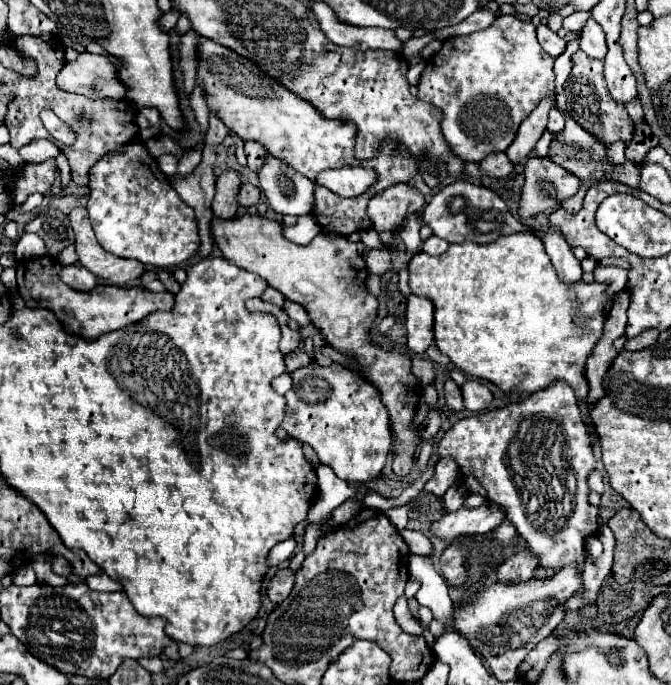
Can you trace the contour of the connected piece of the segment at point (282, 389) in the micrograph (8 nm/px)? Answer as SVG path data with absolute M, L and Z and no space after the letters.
M283 372L281 376L277 376L273 382L271 382L271 386L273 386L273 390L277 392L277 394L285 394L287 390L291 390L291 386L293 386L293 380L291 380L291 374L289 372Z

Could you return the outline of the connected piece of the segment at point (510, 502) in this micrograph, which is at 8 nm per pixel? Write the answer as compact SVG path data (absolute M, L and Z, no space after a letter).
M557 380L521 402L459 420L443 434L437 452L439 458L451 458L457 464L469 494L479 494L505 508L507 518L515 524L521 538L541 554L541 568L557 570L575 564L577 570L583 572L585 540L595 536L599 530L599 508L589 504L587 486L587 478L595 470L595 456L591 436L581 420L575 392L565 380Z

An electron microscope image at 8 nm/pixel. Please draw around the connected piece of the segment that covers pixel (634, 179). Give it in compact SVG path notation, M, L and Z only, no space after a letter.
M625 162L617 168L617 174L615 174L615 180L617 182L623 182L631 188L637 188L639 186L639 172L641 172L641 166L639 164L633 164L633 162Z

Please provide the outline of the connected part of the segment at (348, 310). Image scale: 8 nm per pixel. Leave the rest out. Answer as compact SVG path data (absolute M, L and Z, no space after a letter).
M239 214L229 220L213 218L211 236L223 258L243 270L259 274L285 298L303 304L309 310L313 324L321 328L327 344L353 356L353 360L365 370L365 378L381 390L381 400L395 432L397 456L393 460L393 472L397 476L407 476L413 466L415 446L419 444L419 434L409 426L409 420L415 414L423 390L411 374L411 358L407 354L385 352L369 340L369 328L377 316L377 298L365 288L367 268L355 242L339 234L319 232L307 246L299 246L283 236L283 226L279 222L251 214Z

